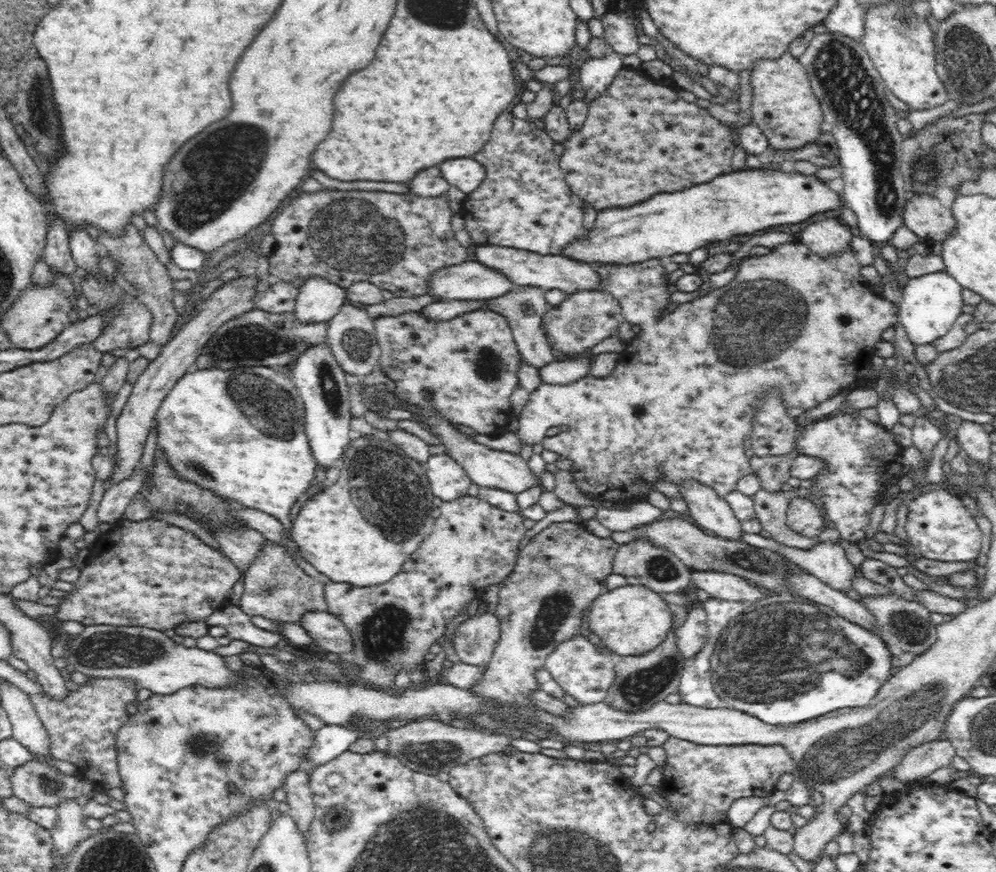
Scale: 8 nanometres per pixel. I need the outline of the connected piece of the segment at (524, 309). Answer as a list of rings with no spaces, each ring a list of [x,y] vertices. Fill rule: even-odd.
[[[514,286],[507,295],[492,299],[488,302],[488,306],[486,306],[486,309],[504,316],[509,321],[509,327],[513,332],[513,337],[522,355],[522,359],[537,369],[559,359],[554,350],[549,347],[546,334],[544,334],[544,329],[542,329],[541,321],[548,310],[545,291],[545,289],[536,287]]]

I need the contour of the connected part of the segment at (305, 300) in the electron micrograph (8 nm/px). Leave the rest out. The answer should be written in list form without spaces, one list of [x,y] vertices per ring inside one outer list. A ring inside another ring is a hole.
[[[312,276],[302,286],[299,286],[298,298],[295,304],[295,315],[302,324],[314,324],[314,322],[328,322],[336,316],[344,304],[352,304],[348,300],[347,290],[326,280],[323,276]]]

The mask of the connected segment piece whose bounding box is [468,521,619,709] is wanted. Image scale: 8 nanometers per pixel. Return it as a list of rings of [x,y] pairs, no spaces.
[[[578,521],[554,522],[536,534],[519,550],[514,570],[499,588],[494,607],[500,621],[500,640],[496,644],[492,660],[487,665],[482,680],[468,688],[468,692],[477,694],[484,701],[494,701],[504,707],[534,707],[528,694],[538,691],[537,674],[545,667],[547,657],[566,640],[580,635],[583,611],[591,602],[609,590],[605,580],[613,573],[612,563],[618,552],[619,544],[612,537],[600,538],[587,531]]]

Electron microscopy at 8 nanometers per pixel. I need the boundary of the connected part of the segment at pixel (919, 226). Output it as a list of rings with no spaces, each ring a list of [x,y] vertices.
[[[926,194],[909,195],[903,220],[903,226],[928,243],[947,240],[957,226],[952,210]]]

